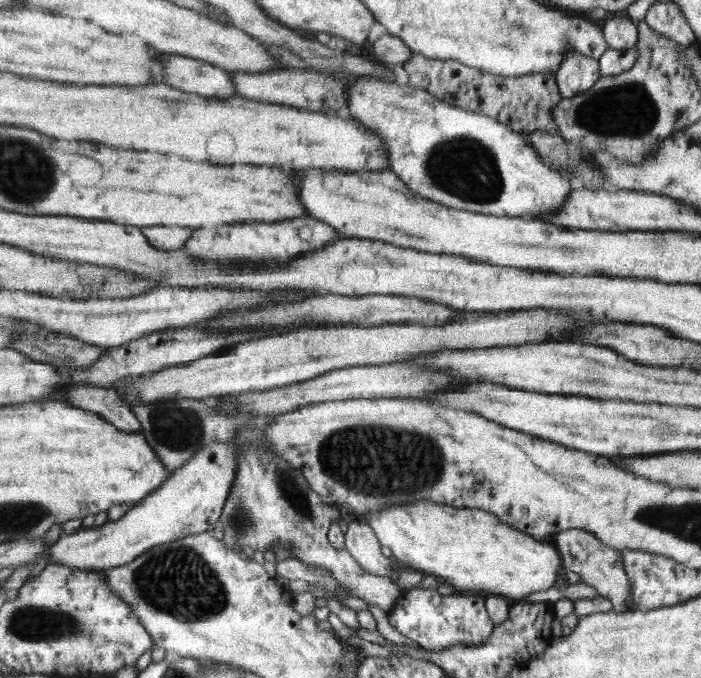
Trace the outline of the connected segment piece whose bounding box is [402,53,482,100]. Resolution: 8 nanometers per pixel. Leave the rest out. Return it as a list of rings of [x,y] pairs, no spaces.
[[[412,53],[410,61],[402,65],[410,76],[409,84],[423,89],[439,99],[445,99],[446,94],[458,94],[460,84],[474,82],[482,78],[480,69],[468,68],[464,63],[426,58]]]

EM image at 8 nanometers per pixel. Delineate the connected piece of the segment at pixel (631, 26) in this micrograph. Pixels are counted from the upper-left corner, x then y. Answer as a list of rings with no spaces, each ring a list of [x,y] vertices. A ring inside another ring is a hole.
[[[613,13],[606,17],[604,35],[609,49],[628,50],[636,47],[638,40],[637,23]]]

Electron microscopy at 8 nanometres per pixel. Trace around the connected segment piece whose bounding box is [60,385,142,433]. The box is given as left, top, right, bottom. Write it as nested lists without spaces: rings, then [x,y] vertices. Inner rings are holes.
[[[68,385],[60,390],[67,402],[74,408],[88,410],[101,415],[121,431],[138,433],[140,421],[131,408],[120,397],[115,388],[97,387],[94,385]]]

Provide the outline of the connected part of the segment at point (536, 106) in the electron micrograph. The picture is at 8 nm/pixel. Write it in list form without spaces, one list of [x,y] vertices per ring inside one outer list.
[[[530,74],[528,76],[518,77],[502,77],[499,76],[500,86],[506,88],[504,92],[504,106],[507,112],[486,112],[491,118],[497,122],[505,123],[506,126],[513,128],[518,133],[526,134],[535,132],[535,130],[543,130],[550,134],[560,134],[559,129],[554,124],[552,118],[552,109],[563,99],[558,92],[556,80],[553,74]]]

